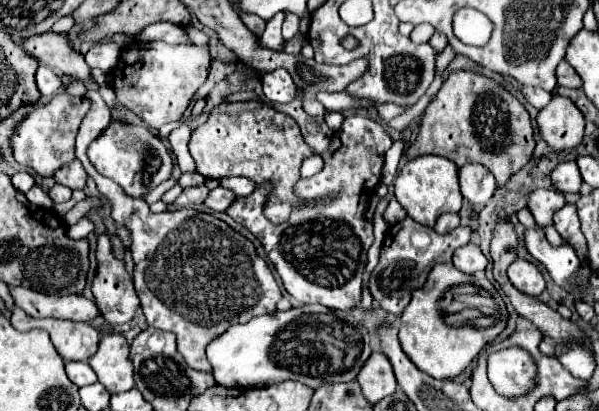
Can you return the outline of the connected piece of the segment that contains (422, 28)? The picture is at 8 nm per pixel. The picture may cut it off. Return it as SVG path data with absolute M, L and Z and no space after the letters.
M417 25L411 31L411 41L415 41L415 43L427 43L433 33L435 33L435 29L431 25Z

